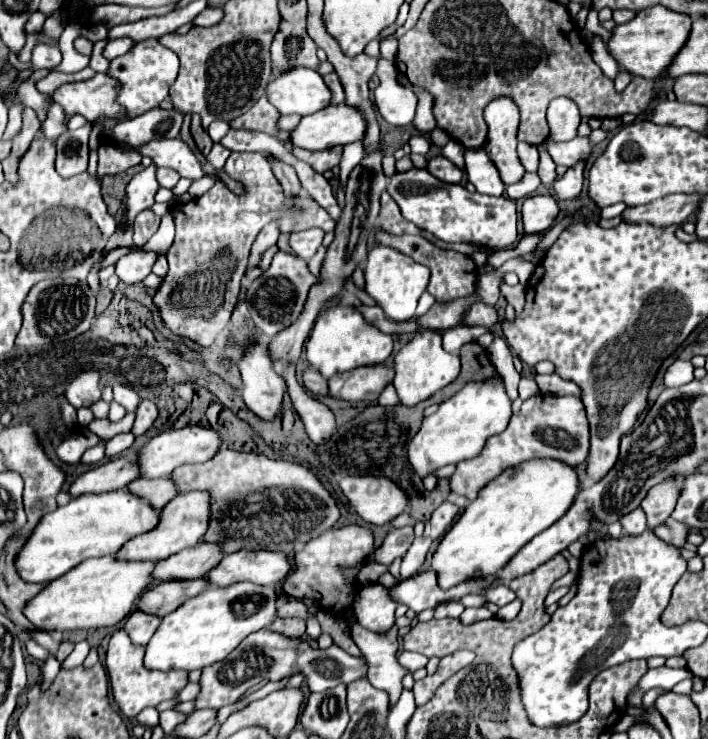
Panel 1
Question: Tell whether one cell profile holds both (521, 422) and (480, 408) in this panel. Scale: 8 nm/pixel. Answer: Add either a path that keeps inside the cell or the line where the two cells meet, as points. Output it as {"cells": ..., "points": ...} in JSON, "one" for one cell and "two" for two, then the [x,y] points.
{"cells":"two","points":[[456,465],[464,462],[464,459],[476,458],[480,451],[483,451],[484,445],[489,438],[499,435],[508,428],[513,414]]}

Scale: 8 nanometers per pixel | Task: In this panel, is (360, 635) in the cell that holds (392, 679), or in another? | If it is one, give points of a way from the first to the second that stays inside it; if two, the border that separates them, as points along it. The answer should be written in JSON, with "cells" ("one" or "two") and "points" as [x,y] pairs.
{"cells":"one","points":[[386,670]]}

